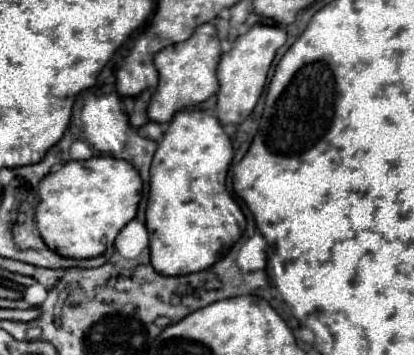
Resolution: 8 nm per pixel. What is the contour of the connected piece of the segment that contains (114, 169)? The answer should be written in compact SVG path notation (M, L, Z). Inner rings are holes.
M94 156L84 162L64 162L58 172L48 174L40 182L38 196L40 206L36 208L36 222L46 246L66 258L96 258L114 244L118 232L136 216L138 202L142 198L142 180L130 162L112 156Z

